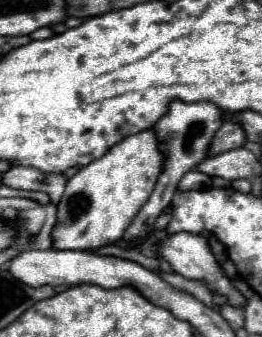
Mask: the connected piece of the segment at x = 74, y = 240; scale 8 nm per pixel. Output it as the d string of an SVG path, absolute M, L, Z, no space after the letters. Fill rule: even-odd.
M147 129L123 139L101 159L81 167L81 171L67 181L65 193L57 205L57 223L51 229L51 247L57 251L95 251L99 247L117 243L139 209L147 203L157 183L161 165L163 153L159 151L157 137L151 129Z

